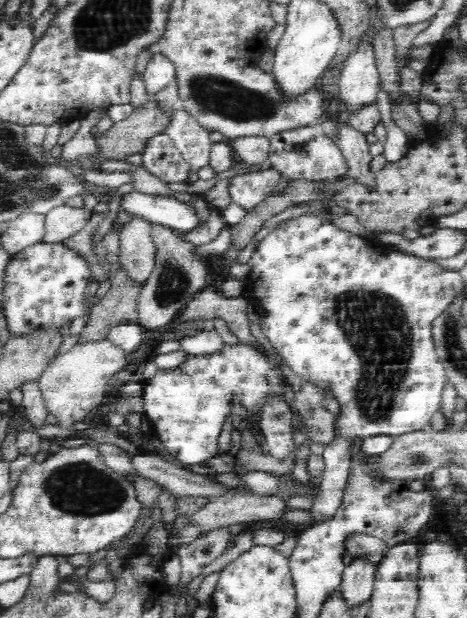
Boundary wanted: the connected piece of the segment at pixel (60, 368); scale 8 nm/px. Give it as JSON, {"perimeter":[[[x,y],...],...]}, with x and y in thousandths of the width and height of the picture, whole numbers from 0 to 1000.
{"perimeter":[[[229,549],[165,553],[139,571],[113,576],[84,605],[81,621],[103,668],[122,675],[131,691],[150,694],[156,686],[182,681],[221,646],[229,617],[270,589],[270,571]]]}

